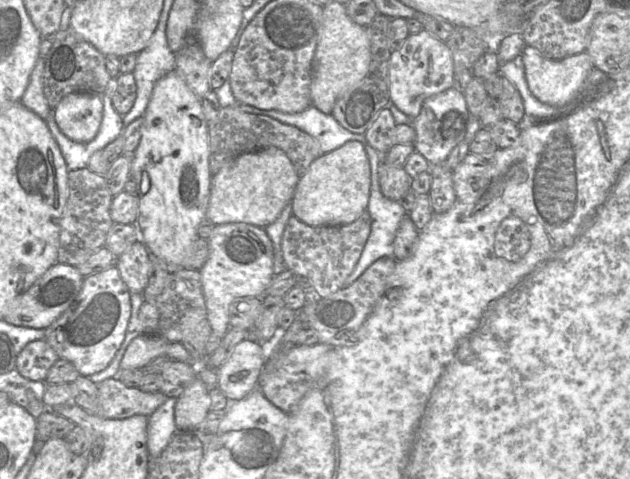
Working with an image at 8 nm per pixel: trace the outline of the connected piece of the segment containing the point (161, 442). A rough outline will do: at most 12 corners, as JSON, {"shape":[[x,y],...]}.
{"shape":[[168,397],[148,418],[147,448],[160,457],[177,432],[177,399]]}

